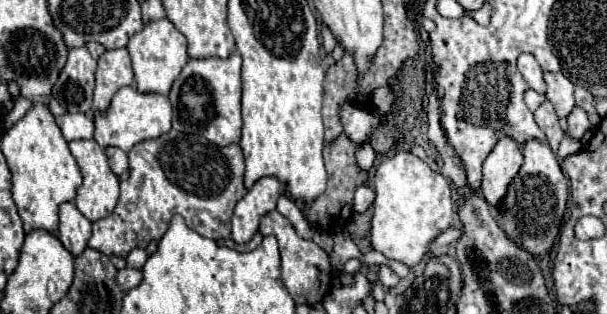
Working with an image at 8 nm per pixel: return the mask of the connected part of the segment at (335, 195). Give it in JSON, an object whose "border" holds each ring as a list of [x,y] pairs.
{"border":[[[339,134],[333,142],[325,144],[325,148],[323,148],[323,158],[325,158],[325,166],[327,166],[327,190],[325,190],[321,196],[317,196],[317,200],[309,202],[309,204],[297,202],[297,200],[289,194],[289,190],[283,186],[283,194],[297,204],[297,208],[303,212],[303,216],[307,218],[307,222],[309,222],[313,228],[319,228],[319,230],[323,230],[323,232],[335,234],[335,232],[341,232],[341,230],[347,226],[347,222],[349,222],[349,218],[351,218],[351,214],[353,214],[353,192],[355,192],[361,184],[365,184],[367,178],[369,178],[369,172],[357,166],[355,150],[357,150],[357,148],[355,148],[355,142],[353,142],[351,138],[347,138],[345,134]]]}

